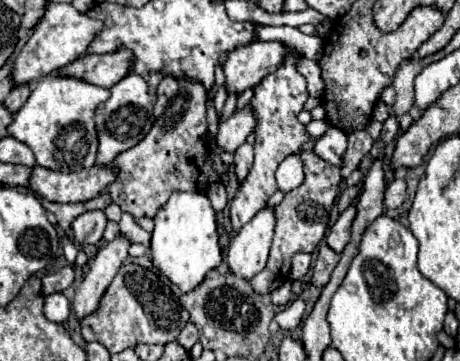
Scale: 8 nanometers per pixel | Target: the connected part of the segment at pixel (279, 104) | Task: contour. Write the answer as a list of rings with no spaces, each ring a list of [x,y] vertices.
[[[288,56],[284,60],[284,64],[270,76],[266,76],[256,88],[254,88],[254,98],[250,102],[252,110],[256,112],[258,124],[256,124],[256,142],[254,142],[254,166],[248,172],[246,180],[240,182],[240,188],[230,204],[230,236],[228,240],[232,240],[240,228],[250,222],[268,202],[268,198],[276,192],[276,180],[274,180],[274,172],[278,168],[278,164],[290,156],[292,152],[298,152],[302,148],[302,144],[308,140],[308,134],[304,130],[304,126],[296,120],[298,112],[304,108],[304,102],[308,100],[308,90],[306,90],[306,80],[302,74],[298,74],[296,70],[296,56]]]

